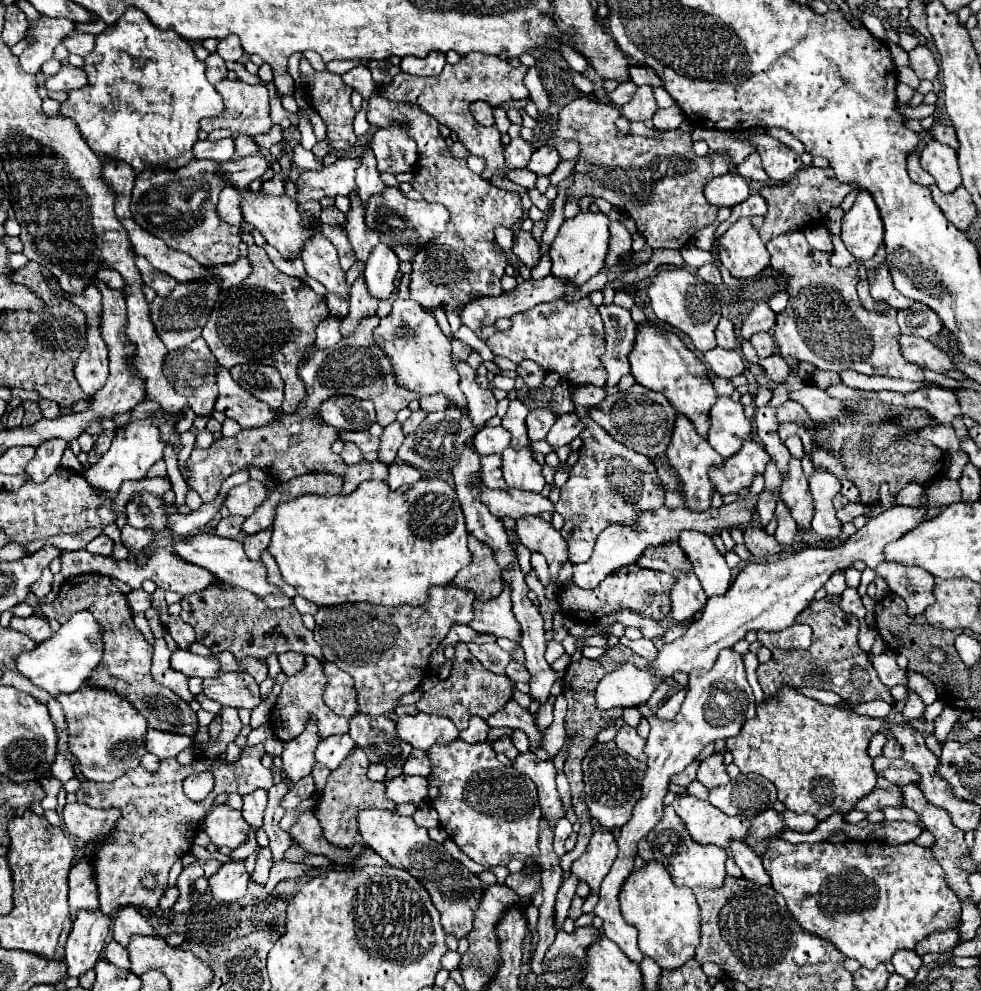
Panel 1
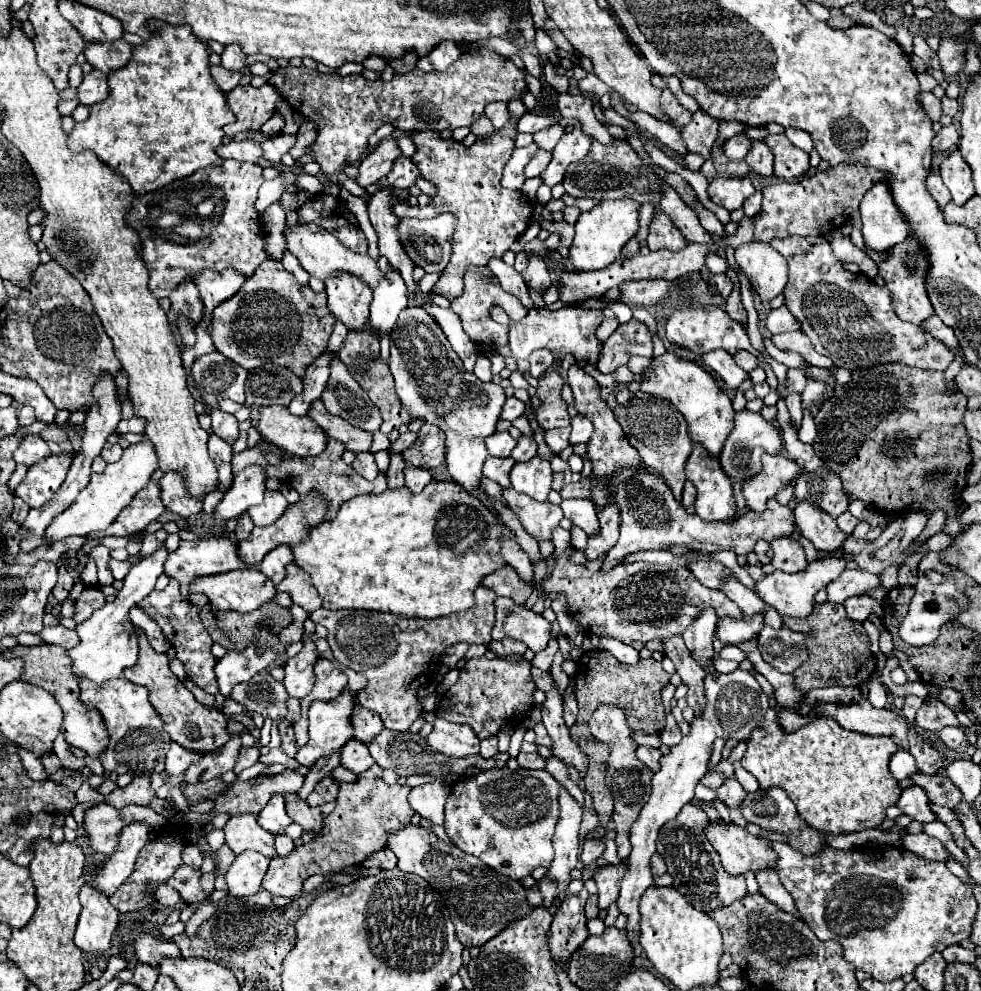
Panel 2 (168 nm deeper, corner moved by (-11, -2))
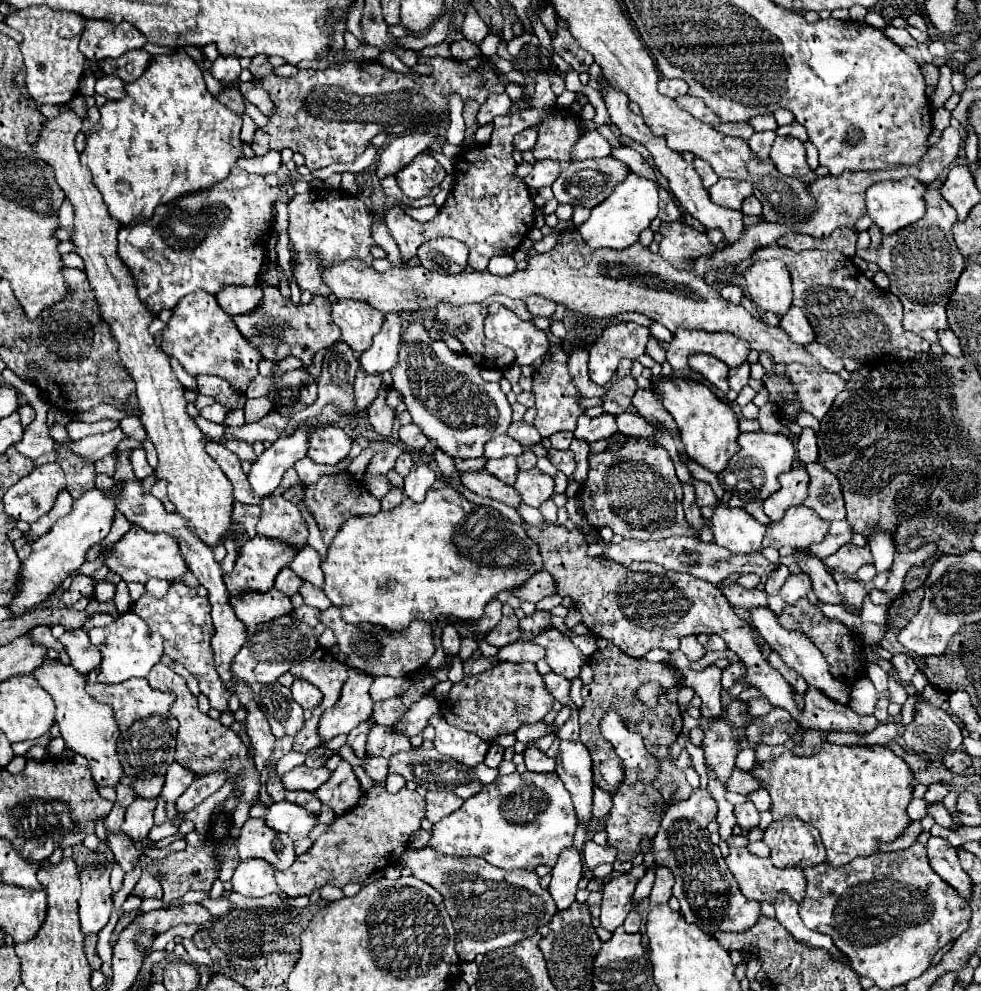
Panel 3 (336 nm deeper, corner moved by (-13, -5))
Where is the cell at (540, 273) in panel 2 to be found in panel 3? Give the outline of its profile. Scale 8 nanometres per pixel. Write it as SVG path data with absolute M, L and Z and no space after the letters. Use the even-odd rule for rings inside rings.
M536 295L526 299L526 307L534 317L552 317L556 311L554 303L550 303L548 299L538 299Z

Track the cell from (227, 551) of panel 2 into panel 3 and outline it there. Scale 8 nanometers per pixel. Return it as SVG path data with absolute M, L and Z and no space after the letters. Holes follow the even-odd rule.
M132 525L132 529L120 541L116 541L114 545L102 547L100 553L104 555L106 567L112 573L120 575L126 583L138 581L138 583L144 585L152 577L172 581L172 579L180 579L188 571L186 561L180 555L176 539L168 537L166 533L150 533L150 531L146 531L146 529L138 527L138 525Z

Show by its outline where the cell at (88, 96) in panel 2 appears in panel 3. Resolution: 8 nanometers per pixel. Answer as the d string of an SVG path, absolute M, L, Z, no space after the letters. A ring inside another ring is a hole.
M104 75L96 83L96 93L104 95L106 99L122 99L126 95L126 89L124 89L122 79L114 75Z

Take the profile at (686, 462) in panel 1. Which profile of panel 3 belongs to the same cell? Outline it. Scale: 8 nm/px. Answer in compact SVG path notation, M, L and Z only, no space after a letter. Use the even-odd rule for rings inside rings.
M718 503L716 511L714 511L714 517L712 517L712 523L714 523L712 533L714 533L716 545L726 547L732 553L758 553L760 551L760 543L764 539L766 527L760 525L746 509L740 509L740 507L730 509L728 505L720 505Z

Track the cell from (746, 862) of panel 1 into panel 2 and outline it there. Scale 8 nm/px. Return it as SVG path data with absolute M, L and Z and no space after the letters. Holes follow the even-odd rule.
M764 868L764 870L756 872L756 880L758 880L758 884L760 884L760 892L762 892L768 900L772 900L778 908L784 908L786 912L798 914L792 896L790 896L788 890L780 884L778 874L776 874L772 868Z

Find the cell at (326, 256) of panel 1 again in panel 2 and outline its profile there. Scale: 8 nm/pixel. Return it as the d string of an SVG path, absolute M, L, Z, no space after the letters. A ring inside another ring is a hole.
M338 272L326 280L328 308L348 328L362 328L368 320L372 288L350 272Z

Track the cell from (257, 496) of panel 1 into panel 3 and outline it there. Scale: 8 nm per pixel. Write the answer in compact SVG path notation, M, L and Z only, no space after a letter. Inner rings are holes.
M264 497L260 509L260 535L282 541L298 551L308 545L308 523L302 519L300 509L294 503L284 497Z

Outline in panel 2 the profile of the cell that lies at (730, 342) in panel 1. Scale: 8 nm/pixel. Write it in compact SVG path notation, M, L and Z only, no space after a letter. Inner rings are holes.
M738 350L738 352L734 354L734 360L736 360L736 364L740 364L746 372L750 372L750 370L754 370L754 368L758 366L758 358L756 358L754 354L746 352L746 350Z

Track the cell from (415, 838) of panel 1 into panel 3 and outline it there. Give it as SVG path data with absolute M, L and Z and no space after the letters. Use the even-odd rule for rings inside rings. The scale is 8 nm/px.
M430 847L424 849L408 849L402 853L400 867L412 869L412 875L418 877L420 881L432 885L436 891L442 893L444 905L448 915L452 917L454 929L456 929L456 953L460 961L474 961L478 953L486 955L498 947L510 947L522 939L532 937L540 927L548 925L554 913L558 911L554 905L552 895L540 887L540 877L536 871L528 869L514 869L514 871L502 871L484 859L478 857L454 857L454 855L442 855L436 853Z

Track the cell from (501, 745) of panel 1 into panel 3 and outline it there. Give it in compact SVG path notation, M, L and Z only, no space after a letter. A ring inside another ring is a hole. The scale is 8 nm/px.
M528 747L524 751L524 763L526 763L528 771L536 771L536 773L546 773L546 771L554 771L556 769L556 759L546 757L536 747Z

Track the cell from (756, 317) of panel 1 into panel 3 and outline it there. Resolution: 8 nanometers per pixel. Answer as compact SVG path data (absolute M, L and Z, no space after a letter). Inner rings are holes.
M792 307L780 319L780 327L790 335L790 339L794 339L794 343L800 343L800 345L810 345L816 339L814 331L812 331L812 327L800 307Z

